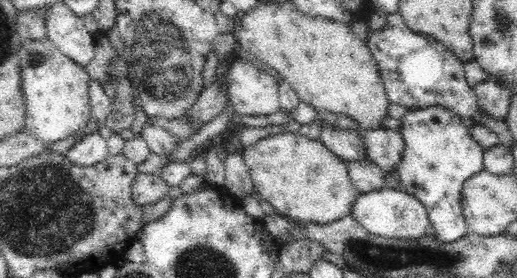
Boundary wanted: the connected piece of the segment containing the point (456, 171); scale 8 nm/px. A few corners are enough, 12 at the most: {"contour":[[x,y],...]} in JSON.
{"contour":[[411,107],[399,190],[446,243],[468,234],[461,189],[484,149],[452,110]]}

